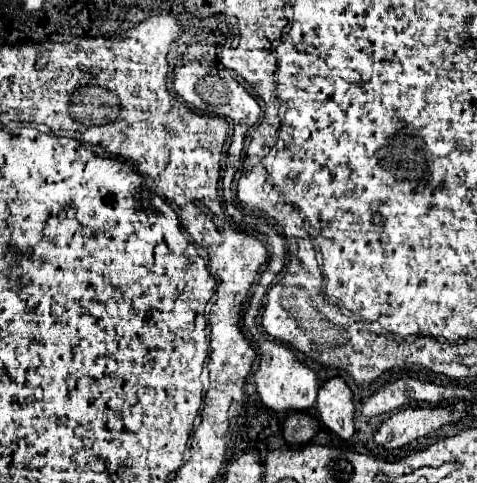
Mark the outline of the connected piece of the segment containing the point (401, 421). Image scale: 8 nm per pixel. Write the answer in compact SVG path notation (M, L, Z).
M402 408L382 422L374 440L384 448L400 448L440 426L440 408Z

